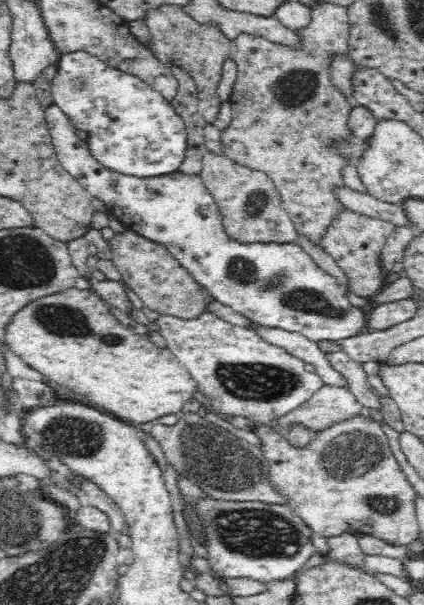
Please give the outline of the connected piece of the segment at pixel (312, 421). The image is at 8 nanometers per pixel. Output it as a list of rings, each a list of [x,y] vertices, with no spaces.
[[[325,383],[290,412],[279,414],[268,424],[265,422],[264,426],[285,434],[293,427],[316,434],[325,427],[333,426],[333,423],[359,415],[361,408],[362,405],[349,389]]]

